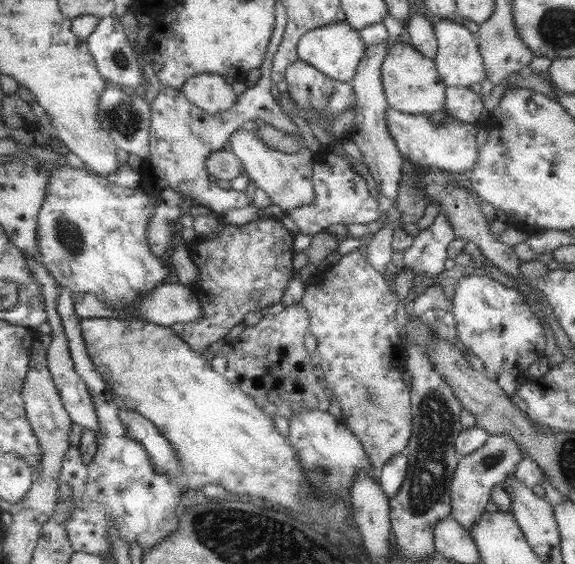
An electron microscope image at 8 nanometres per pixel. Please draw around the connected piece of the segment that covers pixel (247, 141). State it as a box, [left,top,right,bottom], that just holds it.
[229,126,318,214]

